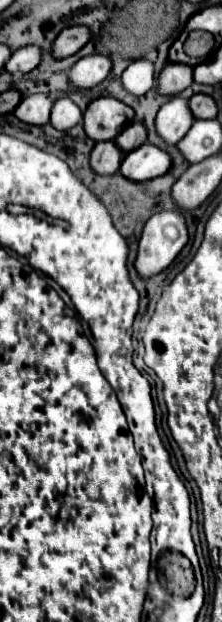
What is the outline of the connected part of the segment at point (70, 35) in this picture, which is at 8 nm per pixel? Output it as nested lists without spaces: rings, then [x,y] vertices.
[[[69,26],[69,28],[61,30],[61,34],[57,36],[57,40],[53,44],[53,52],[55,52],[57,58],[73,56],[89,40],[91,40],[91,30],[87,26]]]

